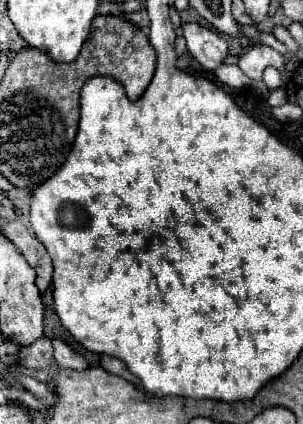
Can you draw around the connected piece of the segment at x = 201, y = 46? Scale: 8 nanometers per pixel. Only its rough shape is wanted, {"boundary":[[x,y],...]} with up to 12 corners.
{"boundary":[[196,22],[184,24],[190,54],[216,70],[228,44]]}

